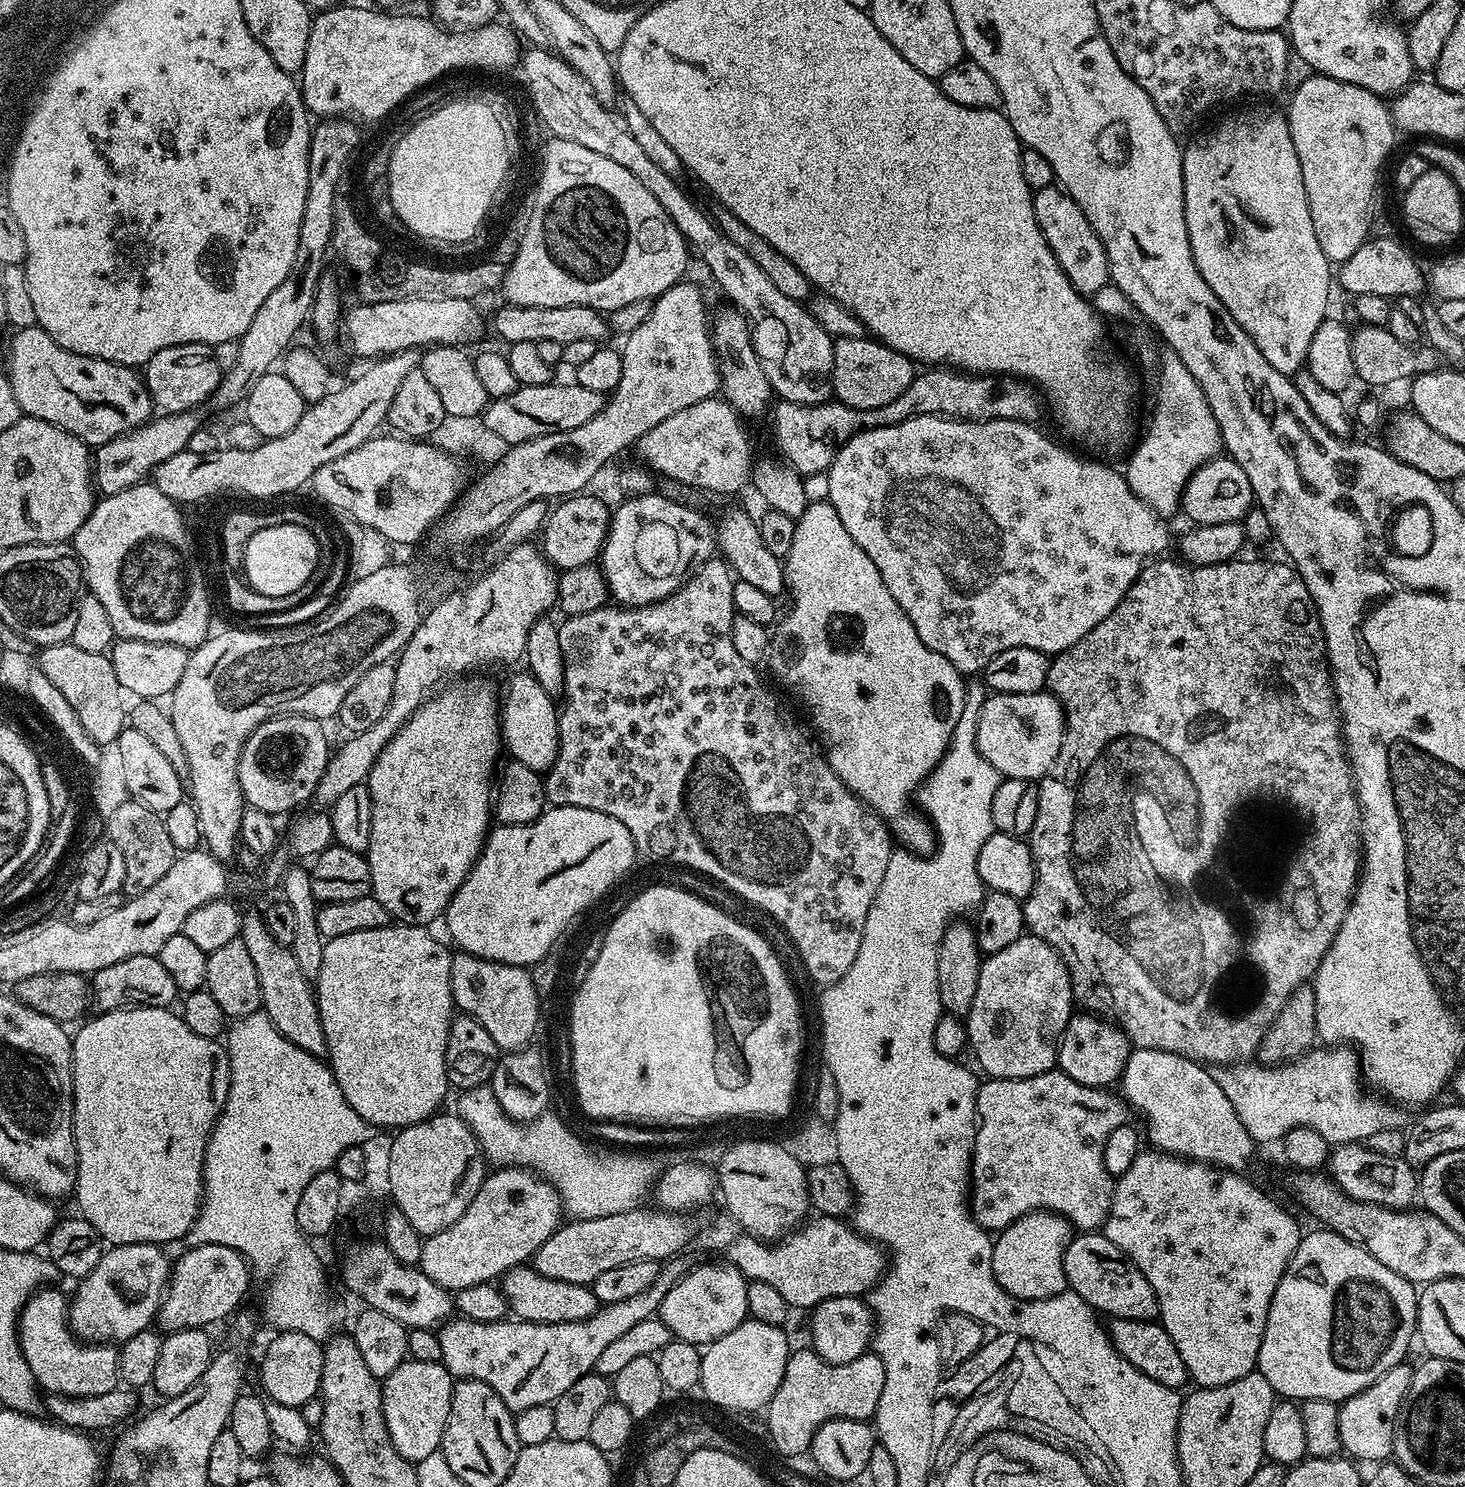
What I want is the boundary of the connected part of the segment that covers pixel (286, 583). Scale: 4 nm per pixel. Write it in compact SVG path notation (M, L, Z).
M282 524L259 530L246 543L243 579L257 597L284 597L294 594L321 563L320 542L302 526Z

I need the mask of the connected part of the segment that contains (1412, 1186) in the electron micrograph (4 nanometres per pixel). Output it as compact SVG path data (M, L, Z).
M1367 1143L1359 1144L1338 1144L1331 1149L1328 1162L1326 1165L1327 1175L1333 1184L1349 1196L1351 1200L1366 1202L1367 1204L1377 1204L1383 1208L1402 1208L1411 1209L1418 1200L1418 1172L1413 1165L1404 1159L1403 1155L1387 1156L1384 1152L1375 1152L1374 1149L1368 1148Z

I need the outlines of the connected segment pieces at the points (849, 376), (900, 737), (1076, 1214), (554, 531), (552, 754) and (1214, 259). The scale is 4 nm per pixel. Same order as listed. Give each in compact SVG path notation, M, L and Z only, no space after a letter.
M867 335L862 338L839 338L832 349L834 366L830 391L839 403L858 410L874 410L878 406L886 406L886 402L894 402L894 398L910 386L918 371L912 357Z
M809 503L808 508L796 521L794 543L790 546L790 554L783 557L782 563L786 588L790 596L792 592L792 613L785 620L783 617L771 633L767 663L772 663L773 674L808 707L808 716L812 719L817 734L820 735L819 743L834 774L838 774L838 778L863 804L867 804L885 820L893 837L899 843L901 840L904 843L901 845L907 851L915 852L918 856L931 856L936 850L936 833L928 817L914 807L914 797L920 785L924 783L924 779L938 766L938 762L946 754L949 742L952 741L954 726L958 726L958 718L962 715L965 677L954 665L946 662L942 654L934 654L934 650L930 650L930 646L926 646L926 642L918 638L918 630L914 630L914 622L910 622L910 618L906 618L906 610L902 610L902 606L894 602L894 594L886 590L886 582L882 582L882 574L878 574L878 566L874 566L874 562L870 562L870 554L866 554L866 550L862 550L862 546L858 546L858 542L850 538L846 526L842 526L842 518L838 518L838 510L834 510L832 504Z
M1059 1070L1034 1078L985 1079L976 1090L976 1137L972 1143L970 1207L983 1228L999 1230L1031 1212L1054 1212L1064 1216L1076 1230L1103 1229L1112 1210L1114 1178L1102 1162L1106 1138L1118 1126L1129 1123L1130 1108L1108 1088L1091 1088L1074 1082Z
M577 494L561 499L560 504L551 509L544 521L542 551L549 564L557 570L586 566L599 557L604 548L604 539L608 533L608 523L612 521L612 512L596 496Z
M529 672L514 675L503 691L500 734L507 755L522 762L522 766L530 766L530 770L541 774L547 774L554 766L560 741L559 709L555 699L546 694L546 690Z
M1256 108L1253 112L1236 112L1229 120L1213 126L1209 132L1201 134L1183 149L1184 154L1184 217L1186 230L1190 238L1190 250L1194 254L1194 266L1198 266L1198 274L1210 286L1210 290L1226 306L1226 310L1238 322L1238 326L1258 346L1262 358L1274 366L1284 376L1295 377L1307 365L1310 338L1314 338L1314 330L1329 315L1328 291L1334 288L1334 272L1326 254L1322 254L1322 246L1318 246L1318 234L1314 234L1314 222L1310 222L1310 206L1306 198L1306 186L1302 182L1302 166L1298 166L1298 150L1294 150L1294 138L1290 138L1290 126L1287 115L1283 111L1271 112L1268 108Z

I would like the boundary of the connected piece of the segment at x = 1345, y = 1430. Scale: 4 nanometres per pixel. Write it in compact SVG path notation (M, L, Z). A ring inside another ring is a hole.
M1405 1362L1386 1370L1378 1382L1366 1386L1349 1400L1343 1401L1338 1408L1338 1434L1340 1435L1341 1449L1353 1461L1376 1460L1384 1462L1393 1455L1394 1434L1396 1433L1396 1419L1404 1405L1406 1394L1410 1390L1410 1378L1413 1365Z

